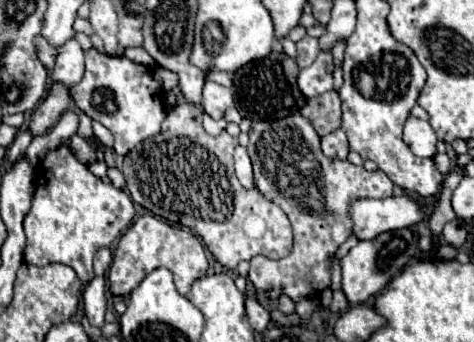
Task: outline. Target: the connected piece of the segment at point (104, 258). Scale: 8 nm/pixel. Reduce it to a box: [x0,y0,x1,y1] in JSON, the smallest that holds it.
[94,247,112,275]

